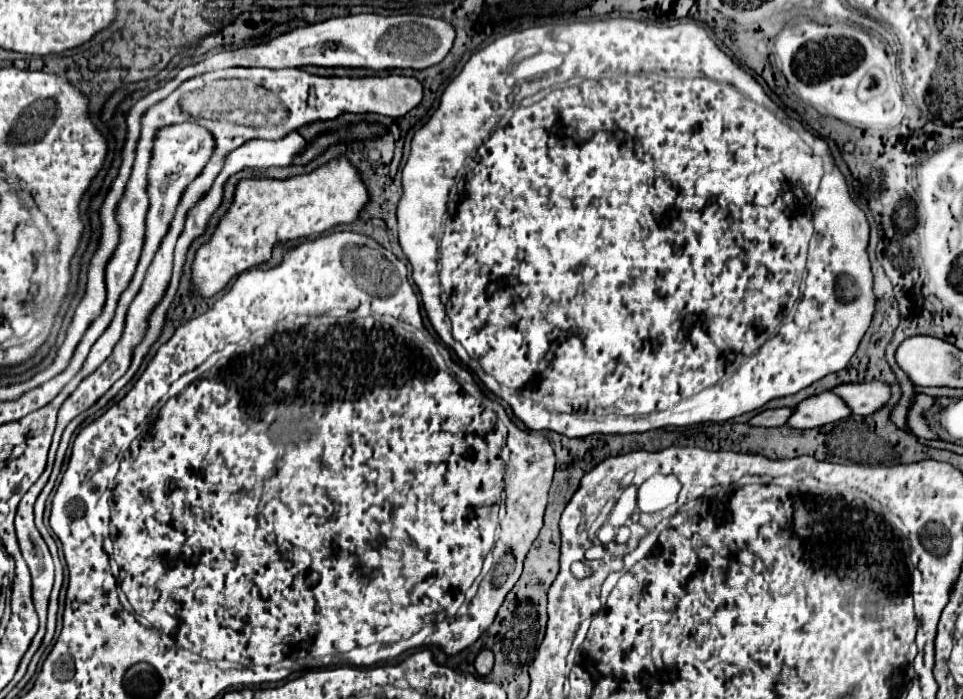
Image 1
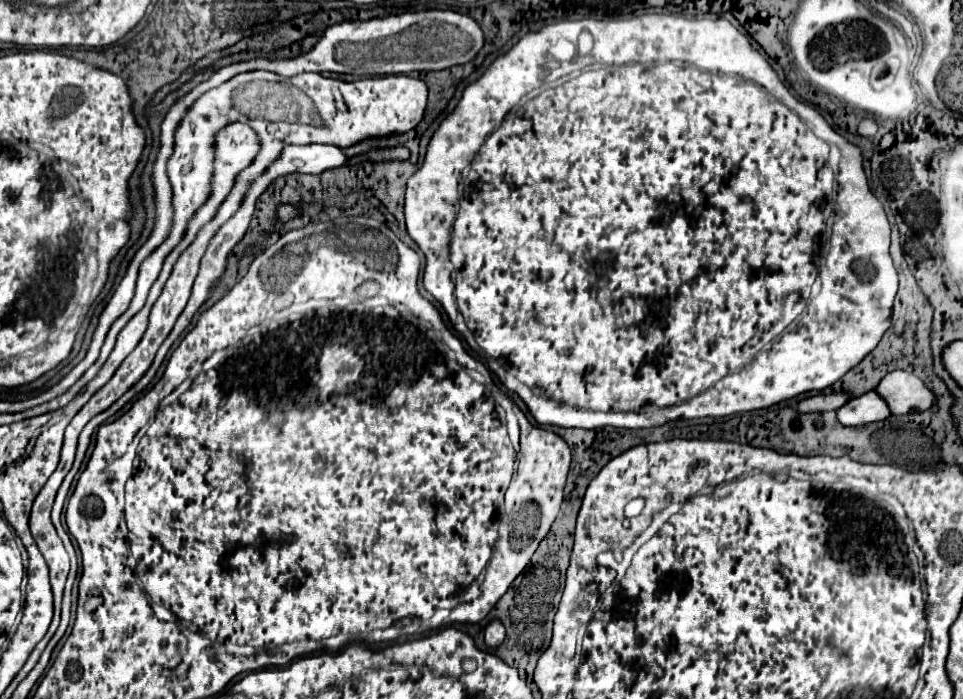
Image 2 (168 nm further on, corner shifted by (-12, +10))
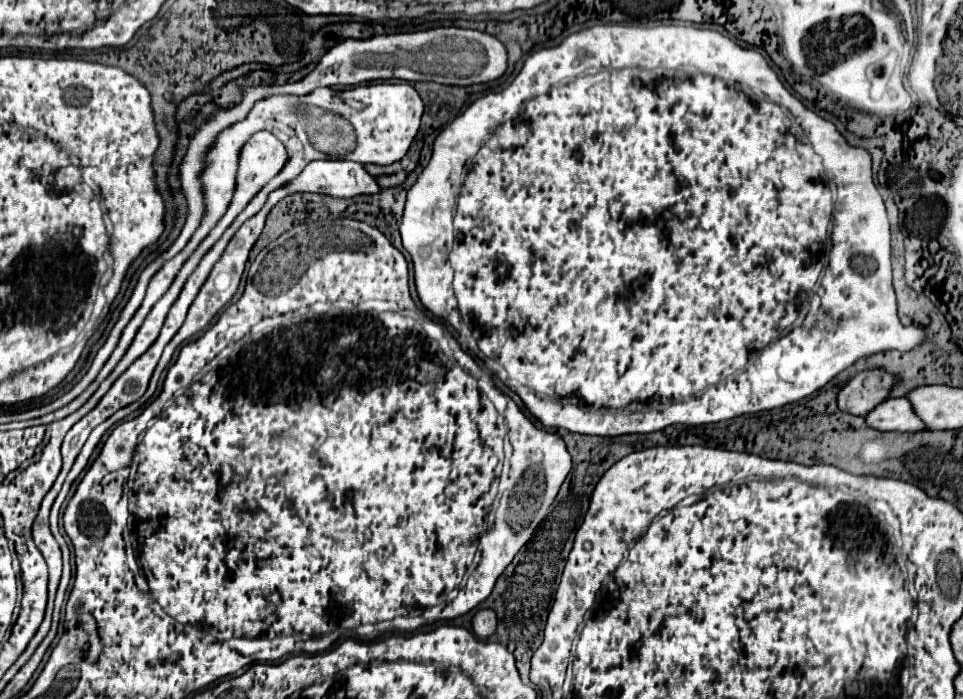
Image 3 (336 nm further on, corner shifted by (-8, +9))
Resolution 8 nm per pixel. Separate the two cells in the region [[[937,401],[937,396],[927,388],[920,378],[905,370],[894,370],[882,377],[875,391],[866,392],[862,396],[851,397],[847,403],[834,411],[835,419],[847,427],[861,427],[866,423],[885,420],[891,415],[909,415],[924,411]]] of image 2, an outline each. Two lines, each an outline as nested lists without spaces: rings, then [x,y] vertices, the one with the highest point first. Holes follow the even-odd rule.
[[[894,370],[882,377],[875,388],[886,401],[891,415],[909,415],[924,411],[937,401],[937,396],[920,378],[905,370]]]
[[[876,391],[866,392],[855,398],[851,397],[834,413],[837,422],[847,427],[861,427],[866,423],[875,423],[891,417],[886,401],[876,394]]]

